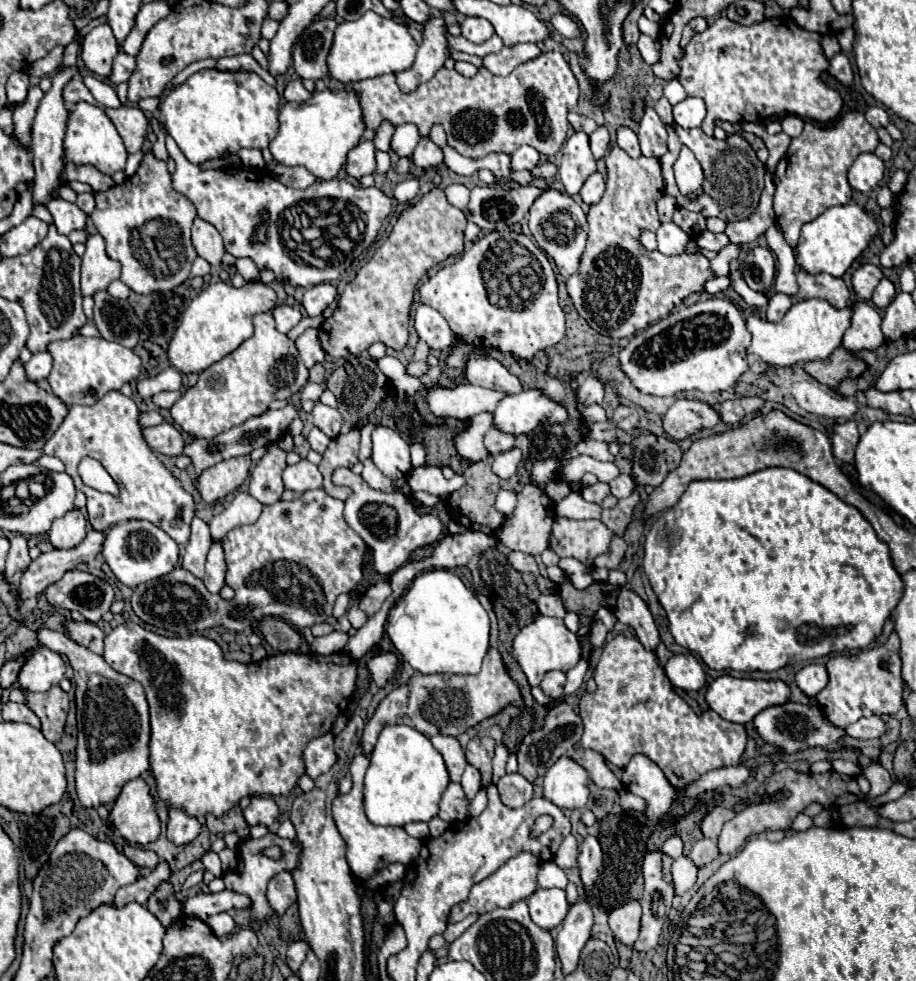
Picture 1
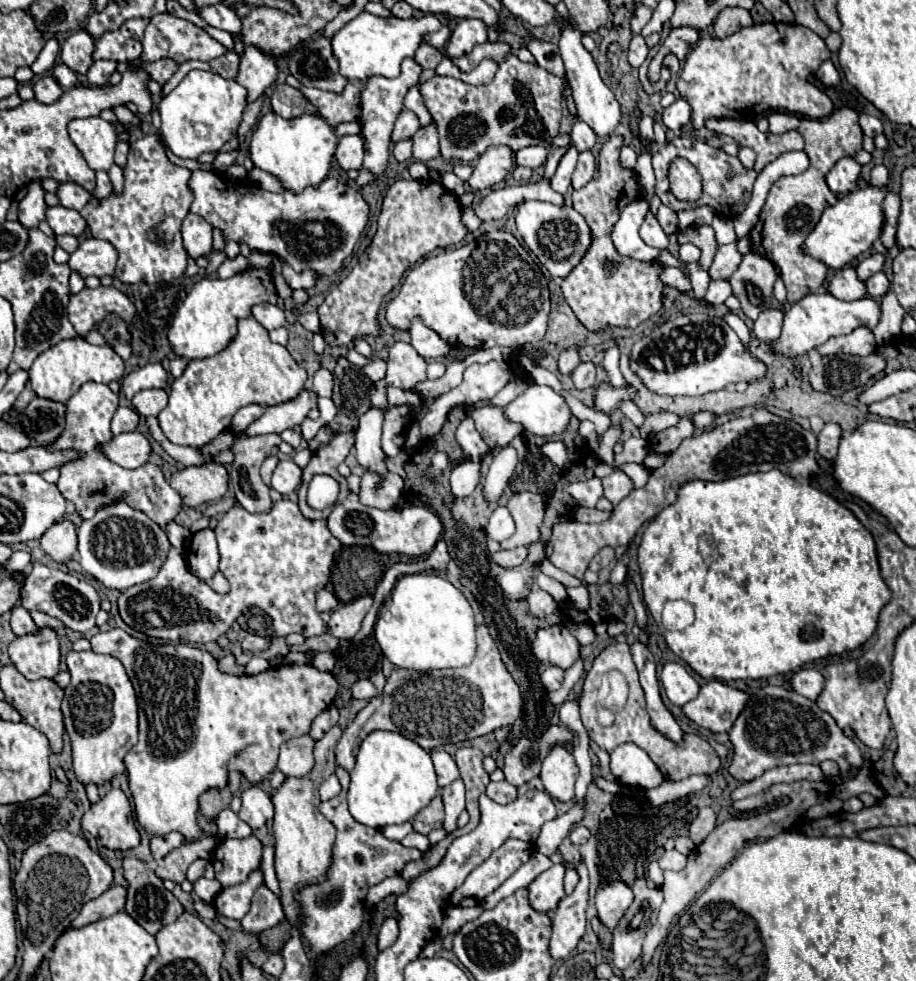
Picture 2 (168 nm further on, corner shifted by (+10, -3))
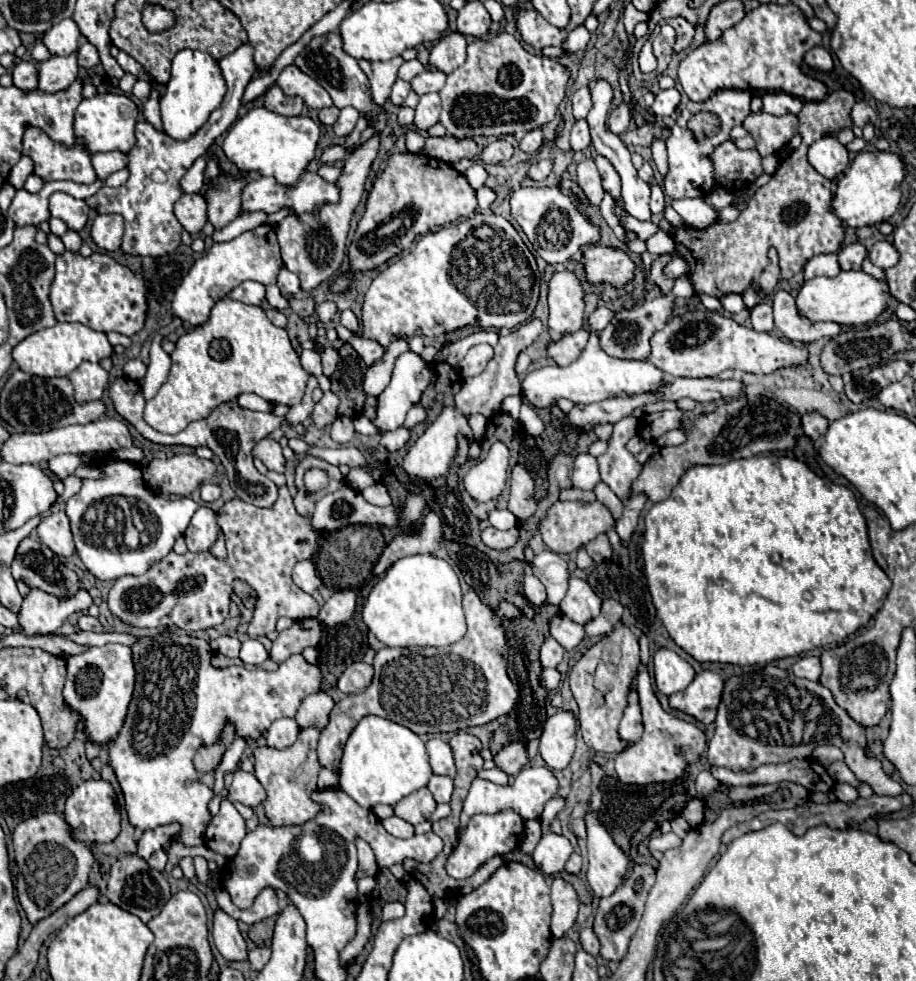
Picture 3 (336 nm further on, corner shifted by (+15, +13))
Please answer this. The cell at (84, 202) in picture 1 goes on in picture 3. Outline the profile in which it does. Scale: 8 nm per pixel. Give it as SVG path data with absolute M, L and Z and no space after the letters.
M27 128L23 152L33 158L33 172L39 174L45 182L69 180L77 184L91 184L97 178L87 150L83 150L79 144L73 148L63 148L47 138L39 128Z

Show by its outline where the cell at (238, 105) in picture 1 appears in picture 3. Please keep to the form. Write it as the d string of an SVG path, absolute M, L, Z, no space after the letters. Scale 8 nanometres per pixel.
M181 50L173 58L171 80L167 82L167 92L161 98L161 120L163 130L173 140L187 140L197 132L205 120L209 120L213 108L219 108L225 96L225 78L217 60L201 50Z

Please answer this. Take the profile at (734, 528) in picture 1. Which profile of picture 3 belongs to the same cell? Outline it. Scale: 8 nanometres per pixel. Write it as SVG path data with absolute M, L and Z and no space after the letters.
M775 454L731 460L723 466L691 466L681 476L671 496L663 502L653 504L653 508L647 512L641 554L643 554L643 572L647 578L647 588L653 596L657 616L661 618L663 626L667 628L675 644L681 646L697 662L727 662L737 666L753 666L753 664L767 664L777 658L797 656L801 652L809 652L825 644L833 644L857 632L861 626L865 626L877 614L891 588L891 580L873 560L867 538L867 524L857 506L855 494L845 486L837 486L819 478L807 464L795 458L775 456Z

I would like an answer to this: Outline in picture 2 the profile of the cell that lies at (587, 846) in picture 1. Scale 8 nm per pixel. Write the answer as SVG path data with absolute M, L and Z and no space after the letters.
M580 880L570 896L564 896L552 916L550 954L554 960L566 958L576 948L586 928L588 880Z

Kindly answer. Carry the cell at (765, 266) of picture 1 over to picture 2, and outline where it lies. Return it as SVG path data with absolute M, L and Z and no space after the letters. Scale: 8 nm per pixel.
M754 252L746 254L738 270L732 274L730 284L734 296L740 300L742 312L750 320L756 320L760 312L772 306L770 298L772 298L774 282L776 282L774 264L770 264L770 260Z

